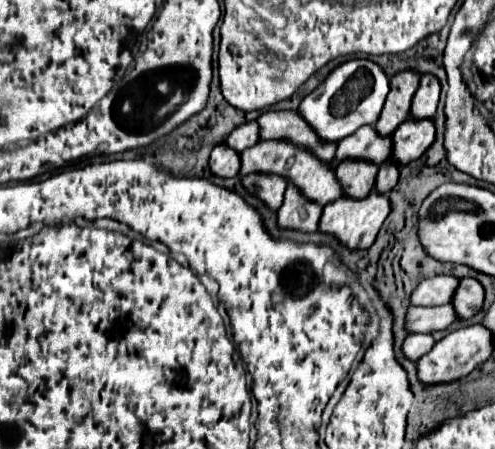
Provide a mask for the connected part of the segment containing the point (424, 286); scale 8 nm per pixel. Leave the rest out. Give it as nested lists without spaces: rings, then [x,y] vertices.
[[[433,276],[421,280],[409,296],[411,306],[441,306],[449,304],[453,296],[453,288],[457,288],[455,276]]]

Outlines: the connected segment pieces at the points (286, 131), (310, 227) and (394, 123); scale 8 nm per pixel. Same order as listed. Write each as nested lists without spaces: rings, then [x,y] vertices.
[[[265,112],[257,118],[259,124],[259,140],[287,140],[297,148],[307,150],[321,162],[329,162],[335,156],[335,144],[321,144],[317,136],[313,136],[309,124],[297,116],[297,112]]]
[[[287,188],[283,206],[277,212],[277,226],[281,230],[301,230],[301,232],[315,232],[321,218],[321,208],[317,204],[309,204],[297,192],[297,188]]]
[[[413,70],[399,72],[391,78],[391,90],[387,94],[383,112],[375,124],[379,136],[391,136],[403,120],[409,116],[409,104],[419,86],[419,74]]]

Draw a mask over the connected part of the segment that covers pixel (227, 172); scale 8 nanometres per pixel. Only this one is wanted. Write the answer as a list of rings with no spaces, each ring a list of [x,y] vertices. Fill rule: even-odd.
[[[219,144],[219,148],[213,148],[213,152],[211,152],[209,168],[211,168],[213,176],[233,178],[233,176],[237,176],[239,168],[241,168],[239,154],[235,150],[227,148],[225,144]]]

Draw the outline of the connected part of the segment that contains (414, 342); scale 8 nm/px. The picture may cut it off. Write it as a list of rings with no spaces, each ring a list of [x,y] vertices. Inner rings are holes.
[[[411,334],[405,338],[401,350],[403,350],[405,358],[417,362],[423,354],[427,354],[433,348],[433,344],[435,344],[435,340],[431,334]]]

